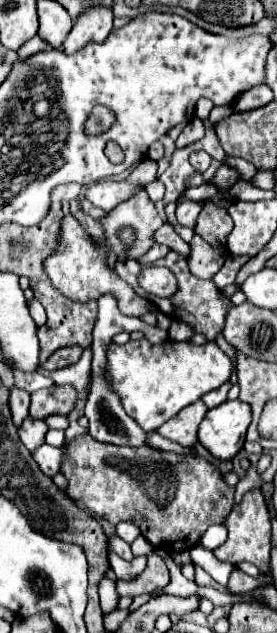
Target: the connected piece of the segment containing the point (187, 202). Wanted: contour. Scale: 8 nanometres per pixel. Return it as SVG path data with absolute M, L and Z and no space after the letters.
M185 193L179 195L179 203L177 203L177 219L181 225L185 227L195 227L195 221L197 221L197 215L201 211L201 203L199 201L193 201L193 199L185 199Z

